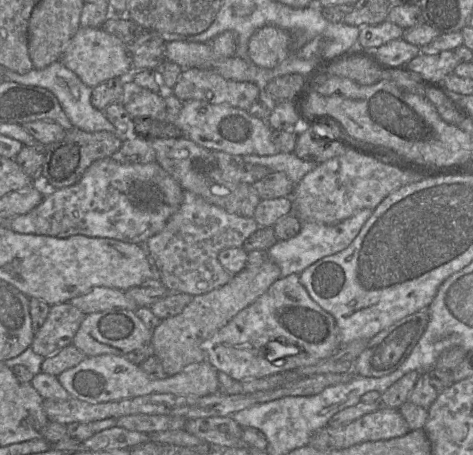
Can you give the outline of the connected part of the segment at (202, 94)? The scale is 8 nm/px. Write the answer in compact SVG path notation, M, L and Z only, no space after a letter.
M185 68L171 92L183 103L199 100L248 111L261 89L253 82L228 80L209 69Z

